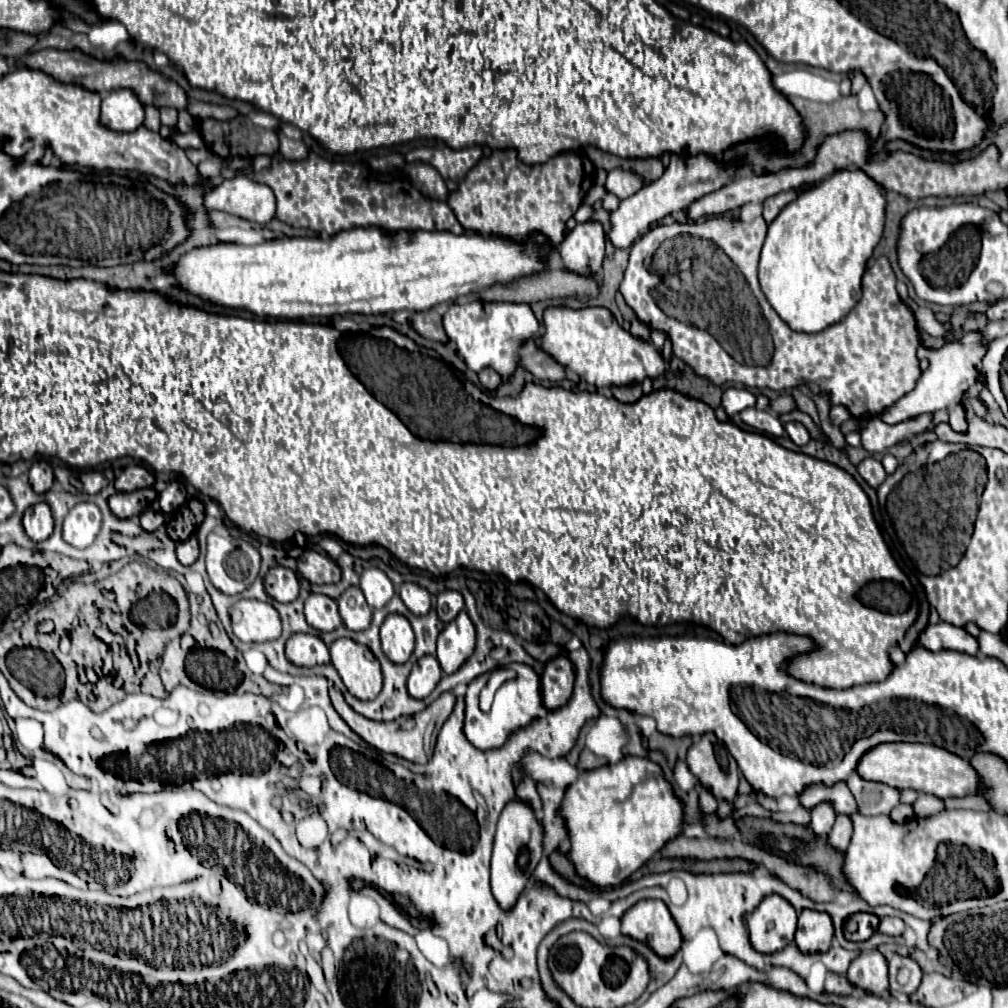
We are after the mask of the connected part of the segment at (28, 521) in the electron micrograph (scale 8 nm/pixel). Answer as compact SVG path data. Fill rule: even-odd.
M38 502L34 506L30 506L26 512L24 512L24 530L26 534L40 542L40 540L46 540L52 532L54 532L54 518L52 518L52 512L50 512L50 506L46 502Z

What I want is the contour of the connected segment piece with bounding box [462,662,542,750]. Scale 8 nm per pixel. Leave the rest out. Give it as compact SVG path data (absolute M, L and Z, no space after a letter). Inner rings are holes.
M514 662L514 670L516 670L516 678L504 682L496 696L494 696L494 704L490 708L490 712L482 712L478 706L478 696L482 686L486 684L486 674L476 676L472 682L468 682L466 688L466 710L464 710L464 736L480 750L492 750L498 748L506 742L506 738L518 730L520 726L530 724L534 718L538 718L540 710L542 710L542 694L540 694L540 678L538 674L526 666L526 664L516 664Z

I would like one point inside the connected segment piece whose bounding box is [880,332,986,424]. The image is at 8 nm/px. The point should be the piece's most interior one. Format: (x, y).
(954, 368)

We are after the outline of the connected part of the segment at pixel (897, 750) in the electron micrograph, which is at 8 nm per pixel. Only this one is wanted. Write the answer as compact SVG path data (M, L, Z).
M890 742L878 744L870 748L870 752L862 754L856 768L858 776L870 782L882 782L892 788L912 788L916 792L926 792L938 798L962 798L966 794L978 794L978 774L970 766L968 760L946 752L944 748L932 744L906 744L906 742Z

